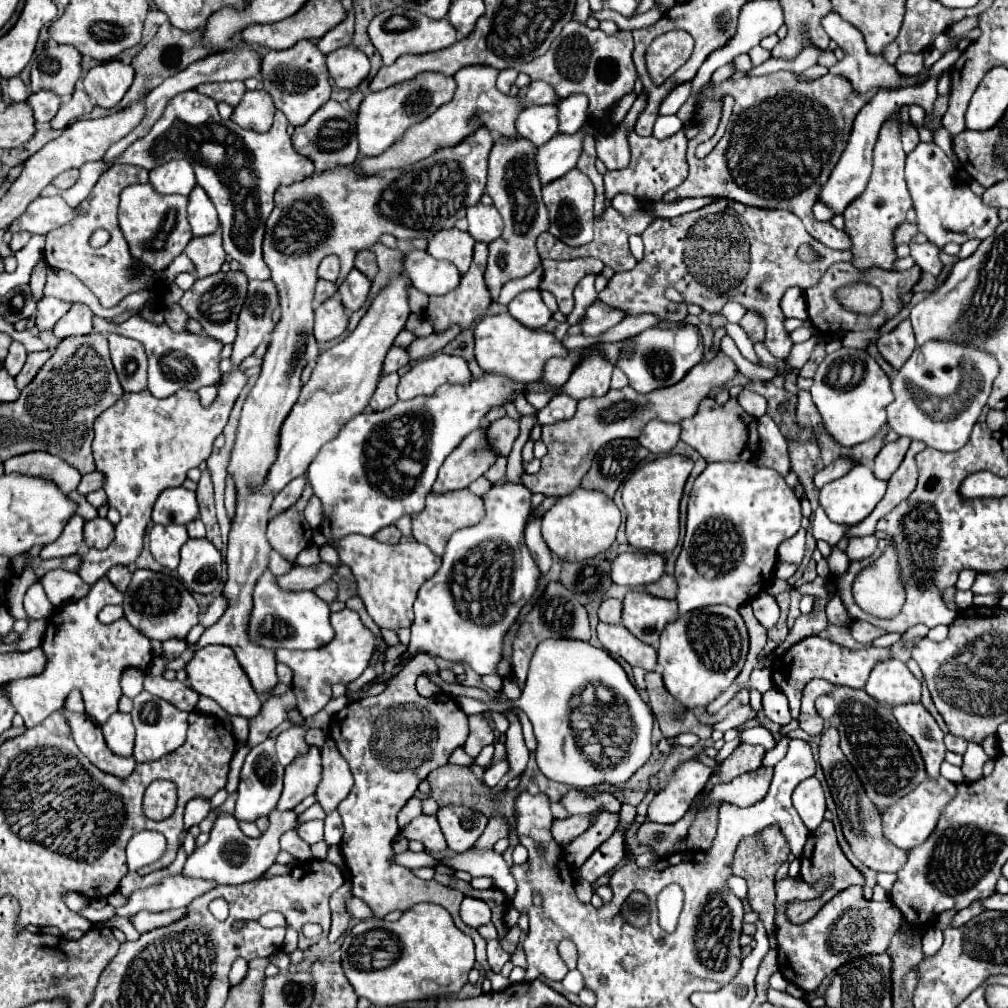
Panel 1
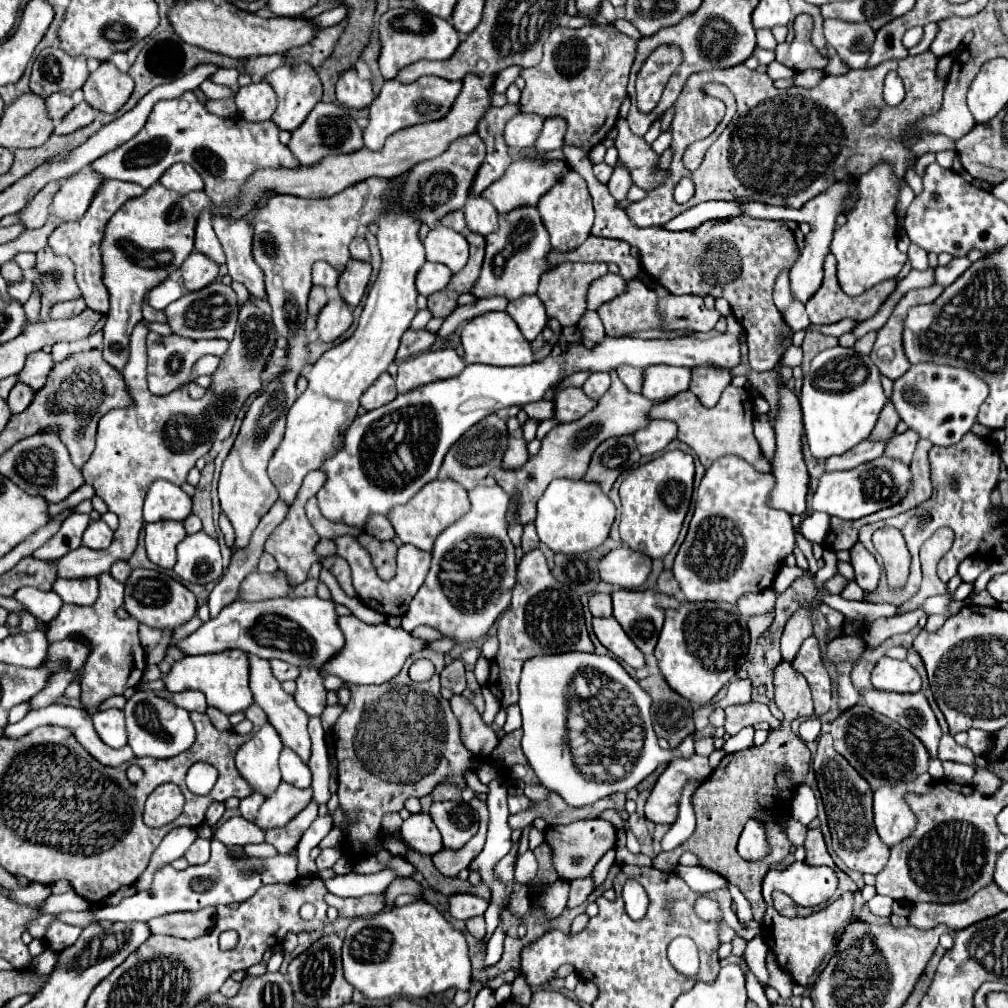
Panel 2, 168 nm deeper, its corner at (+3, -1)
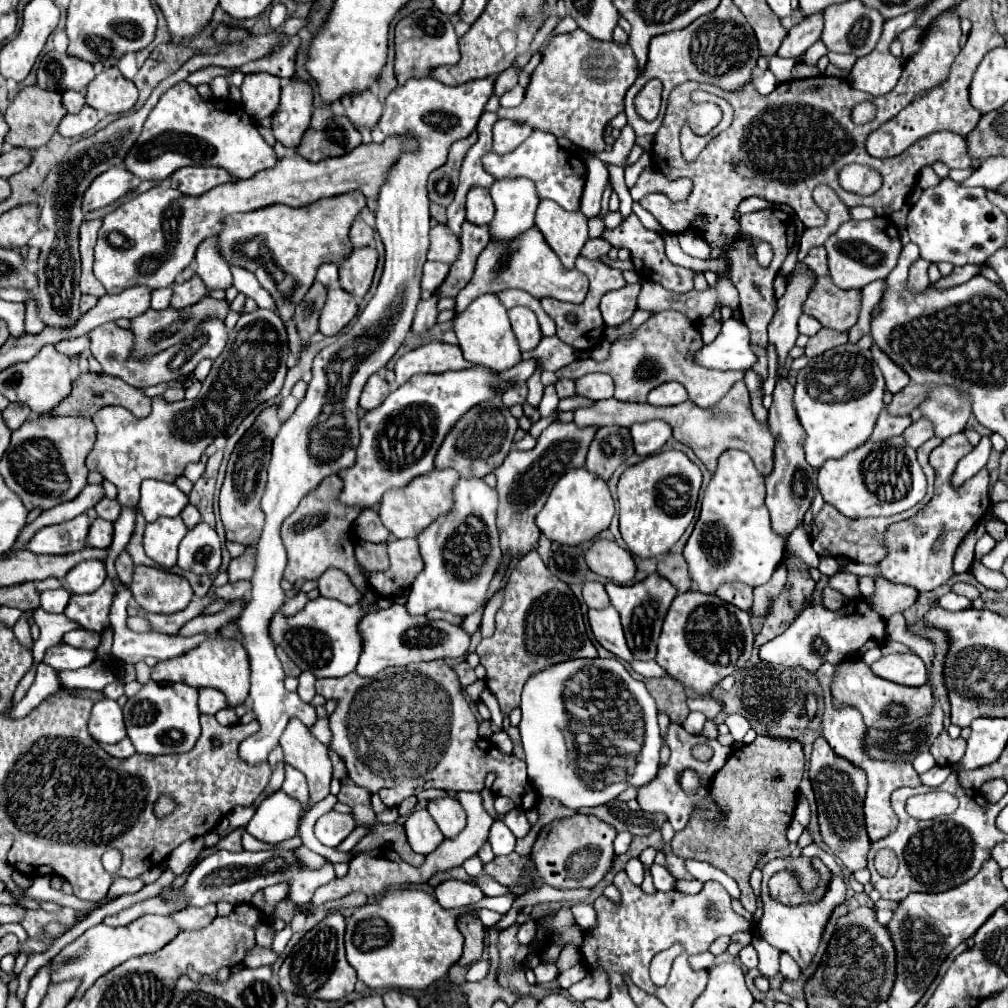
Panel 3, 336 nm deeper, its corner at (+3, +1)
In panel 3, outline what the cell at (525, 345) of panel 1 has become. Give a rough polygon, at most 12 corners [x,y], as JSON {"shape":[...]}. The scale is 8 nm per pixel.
{"shape":[[496,295],[454,317],[464,357],[492,371],[520,363]]}

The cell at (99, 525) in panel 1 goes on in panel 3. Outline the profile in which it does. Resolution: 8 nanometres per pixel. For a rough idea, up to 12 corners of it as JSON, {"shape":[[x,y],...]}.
{"shape":[[98,517],[90,525],[88,545],[106,549],[112,543],[112,523]]}

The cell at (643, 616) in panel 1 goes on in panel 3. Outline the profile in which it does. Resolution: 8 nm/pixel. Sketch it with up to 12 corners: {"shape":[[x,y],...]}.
{"shape":[[654,571],[634,585],[608,581],[634,659],[654,659],[678,593]]}

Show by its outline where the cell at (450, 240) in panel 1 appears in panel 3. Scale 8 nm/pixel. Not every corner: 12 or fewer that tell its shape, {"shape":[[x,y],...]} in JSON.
{"shape":[[446,225],[430,229],[428,261],[452,265],[460,243]]}

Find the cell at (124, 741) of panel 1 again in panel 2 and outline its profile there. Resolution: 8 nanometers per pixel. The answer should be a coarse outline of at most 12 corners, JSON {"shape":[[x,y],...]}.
{"shape":[[106,709],[92,717],[100,739],[120,749],[126,745],[124,713]]}

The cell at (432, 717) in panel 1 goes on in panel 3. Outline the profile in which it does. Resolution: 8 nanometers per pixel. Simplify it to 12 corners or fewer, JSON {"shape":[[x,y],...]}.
{"shape":[[444,659],[316,679],[330,749],[398,807],[424,789],[538,805]]}

